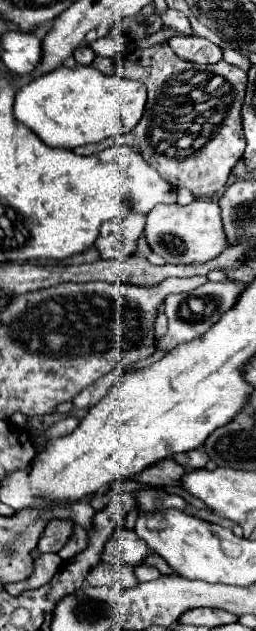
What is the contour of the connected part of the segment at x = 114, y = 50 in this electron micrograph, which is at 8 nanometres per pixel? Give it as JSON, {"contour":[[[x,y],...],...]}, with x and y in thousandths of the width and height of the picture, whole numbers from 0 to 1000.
{"contour":[[[395,59],[379,65],[363,65],[348,71],[387,90],[457,92],[469,87],[484,87],[492,74],[477,70],[457,68],[449,62],[426,62],[426,59]]]}

